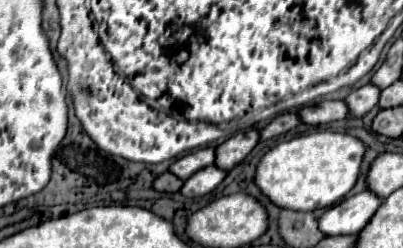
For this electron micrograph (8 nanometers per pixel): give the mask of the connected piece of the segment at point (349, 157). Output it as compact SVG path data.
M316 132L292 138L266 152L256 166L254 182L260 192L282 210L312 212L330 208L356 184L362 156L364 144L358 138L340 132Z

